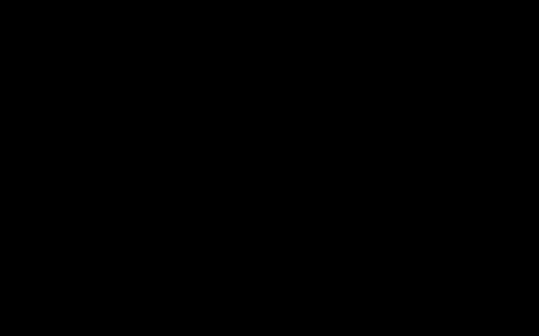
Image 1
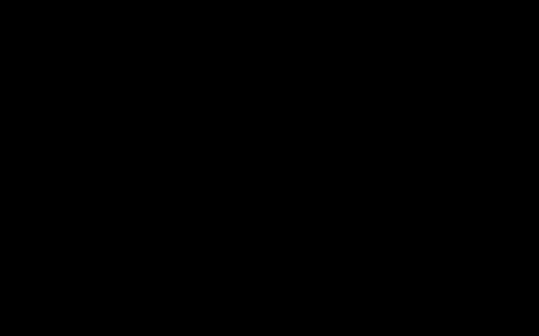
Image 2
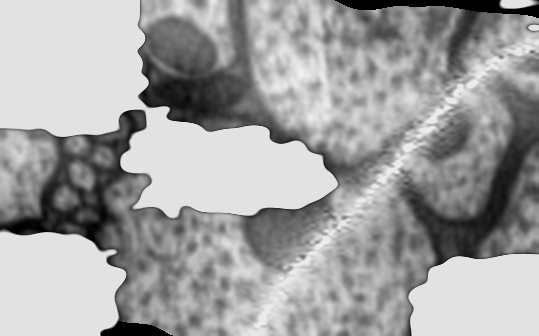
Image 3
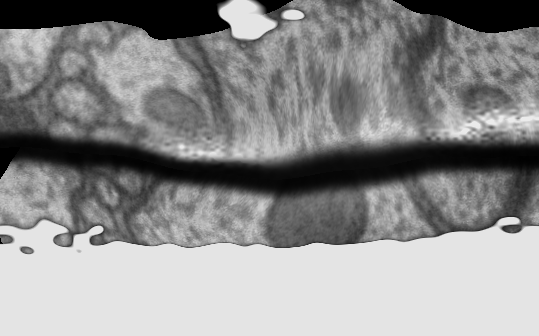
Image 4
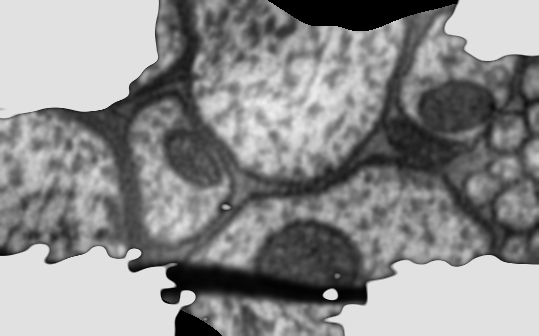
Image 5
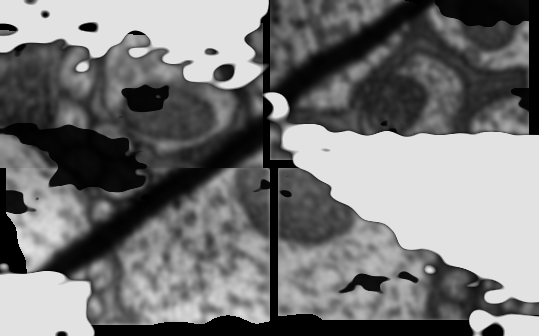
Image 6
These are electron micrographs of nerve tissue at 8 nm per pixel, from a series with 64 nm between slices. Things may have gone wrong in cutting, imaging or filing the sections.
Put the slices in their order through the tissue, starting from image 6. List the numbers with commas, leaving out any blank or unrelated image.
6, 5, 3, 4

